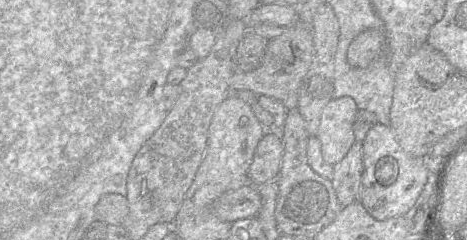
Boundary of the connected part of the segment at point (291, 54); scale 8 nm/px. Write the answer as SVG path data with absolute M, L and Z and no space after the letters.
M299 19L280 36L269 40L263 62L252 72L234 72L230 89L249 90L257 96L266 95L279 100L287 110L297 108L299 89L314 58L312 26Z

